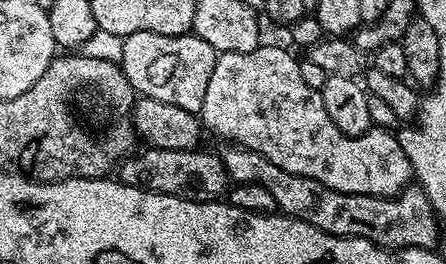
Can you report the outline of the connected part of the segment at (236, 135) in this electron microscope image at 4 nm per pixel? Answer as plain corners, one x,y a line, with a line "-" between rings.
261,45
255,47
250,53
220,53
216,56
216,64
214,65
214,73
210,73
210,82
206,84
206,97
202,100
202,109
198,112
198,118
205,128
208,127
216,135
228,139
229,144
245,147
254,153
262,153
262,157
266,157
266,161
274,161
274,165
278,165
278,169
286,169
286,173
298,173
302,177
310,177
314,181
318,181
322,185
326,185
330,189
334,189
338,193
346,193
347,195
383,195
385,197
396,197
407,188
407,183
413,182
412,166
406,157
406,153
402,153
402,145
396,140
395,134
391,130
371,126
364,135
347,135
338,129
338,125
334,125
334,121
330,121
330,113
326,113
326,105
322,105
322,97
318,91
310,89
310,85
306,85
306,81
300,72
300,64
297,56
292,56
288,52
287,46
269,47

